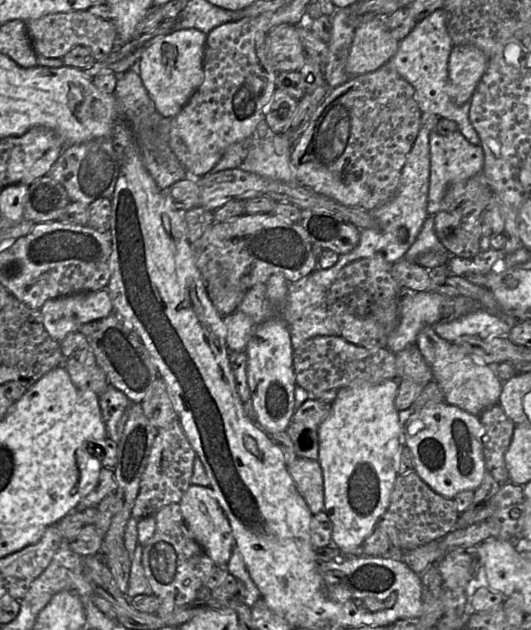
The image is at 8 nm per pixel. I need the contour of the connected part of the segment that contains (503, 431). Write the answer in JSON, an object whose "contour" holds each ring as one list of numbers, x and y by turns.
{"contour":[[498,404,484,410,479,419,483,425,485,468,499,484,504,484,509,480,505,453,511,442,515,424]]}

